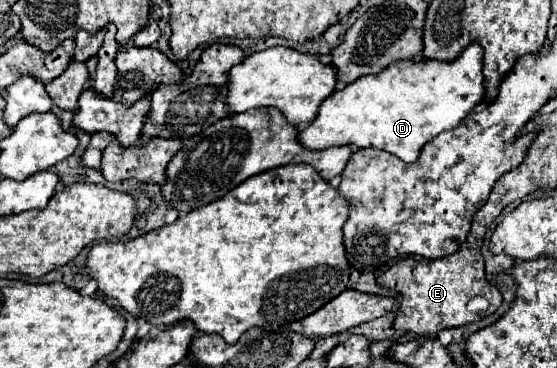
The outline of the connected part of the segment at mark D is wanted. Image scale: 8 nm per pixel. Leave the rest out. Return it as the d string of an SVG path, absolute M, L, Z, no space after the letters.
M470 44L450 64L438 60L402 60L388 66L388 70L364 76L344 90L336 90L322 102L314 122L298 132L298 142L306 150L326 150L332 146L378 148L402 162L416 162L428 140L458 126L482 100L482 48Z

